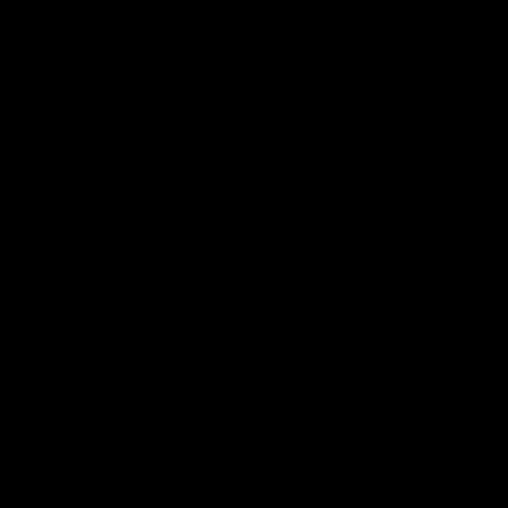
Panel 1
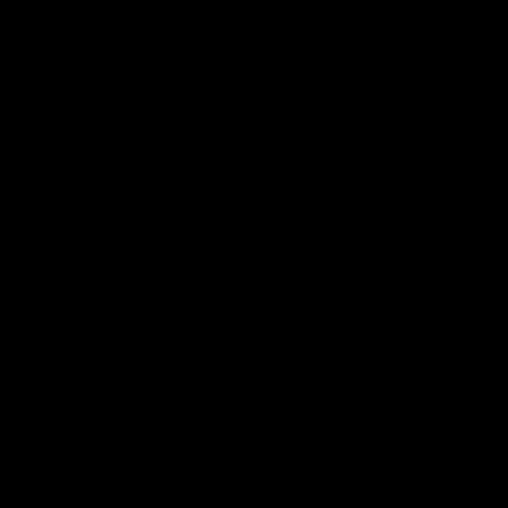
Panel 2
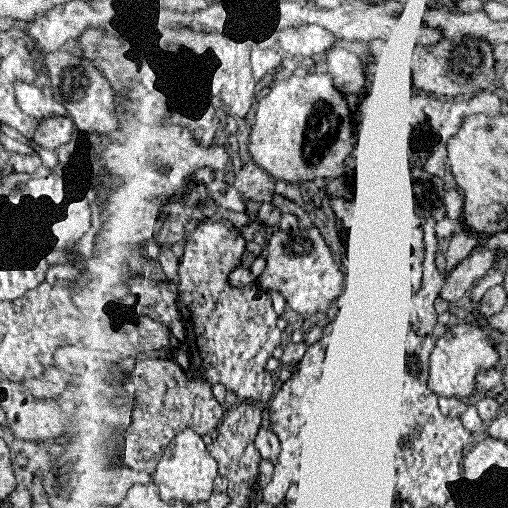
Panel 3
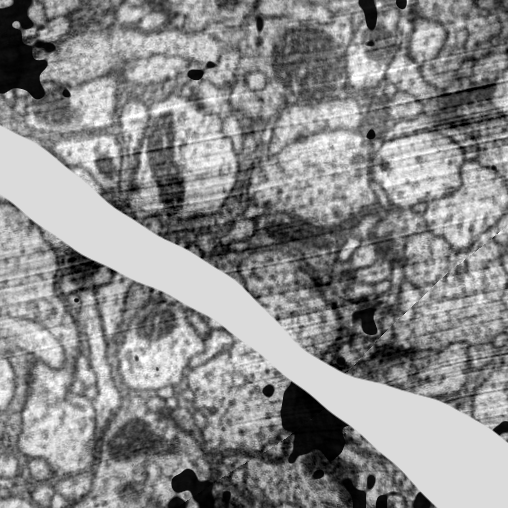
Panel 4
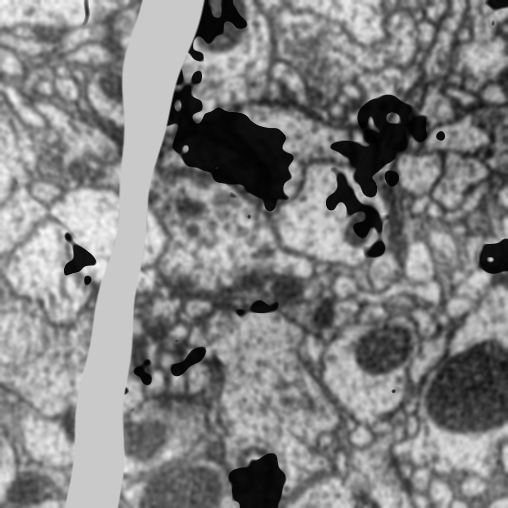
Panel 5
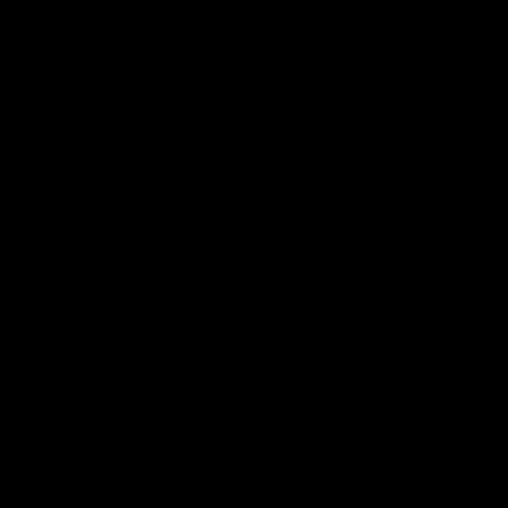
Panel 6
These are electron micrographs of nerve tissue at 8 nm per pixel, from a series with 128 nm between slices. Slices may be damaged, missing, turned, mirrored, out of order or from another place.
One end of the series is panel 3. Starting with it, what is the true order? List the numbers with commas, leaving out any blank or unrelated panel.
3, 4, 5

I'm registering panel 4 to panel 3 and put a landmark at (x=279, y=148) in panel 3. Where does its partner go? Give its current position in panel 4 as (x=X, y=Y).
(x=199, y=181)

